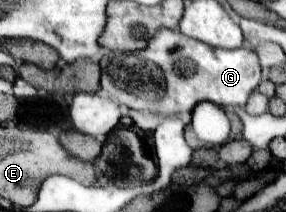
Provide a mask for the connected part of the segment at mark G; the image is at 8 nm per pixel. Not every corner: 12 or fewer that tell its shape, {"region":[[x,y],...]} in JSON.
{"region":[[161,31],[139,57],[167,91],[151,109],[245,107],[261,81],[251,47],[219,49]]}

